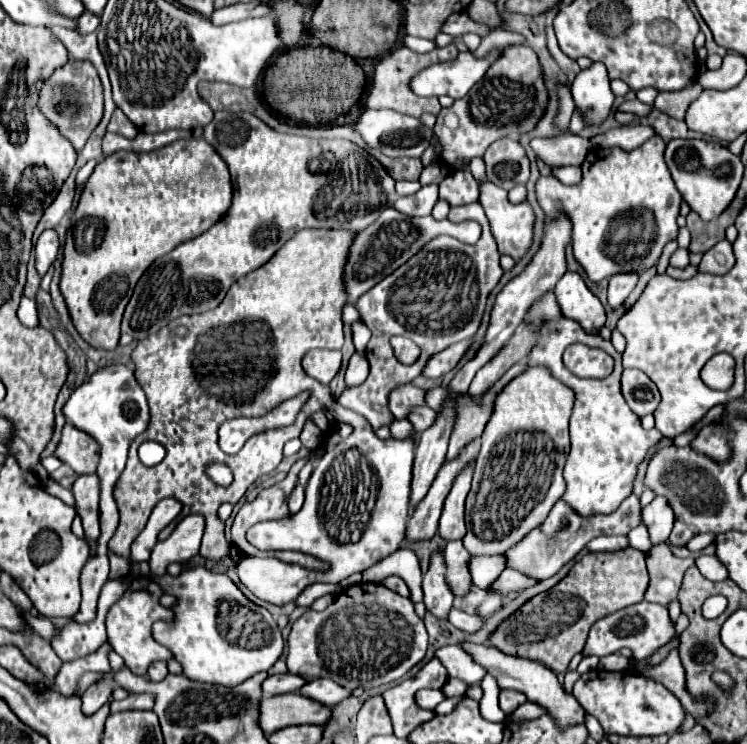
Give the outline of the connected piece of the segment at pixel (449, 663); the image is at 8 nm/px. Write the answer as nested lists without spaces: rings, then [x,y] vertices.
[[[458,645],[440,647],[438,653],[434,653],[434,657],[442,659],[442,665],[446,667],[450,677],[462,679],[468,685],[480,683],[482,677],[486,675],[486,669],[480,667],[478,663],[474,663],[472,657],[468,657],[468,653],[464,653],[464,649]]]

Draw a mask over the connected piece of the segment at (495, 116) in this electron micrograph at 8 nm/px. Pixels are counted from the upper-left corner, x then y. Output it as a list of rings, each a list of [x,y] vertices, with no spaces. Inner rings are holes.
[[[510,45],[502,49],[502,57],[490,65],[484,79],[478,81],[466,97],[456,99],[452,107],[440,111],[434,125],[434,135],[442,143],[440,161],[450,169],[460,169],[472,157],[484,155],[488,145],[492,145],[496,139],[534,129],[546,101],[548,93],[536,53],[526,45]]]

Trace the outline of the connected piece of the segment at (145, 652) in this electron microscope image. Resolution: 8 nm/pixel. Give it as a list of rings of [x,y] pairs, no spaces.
[[[142,577],[142,579],[136,579],[128,587],[128,591],[116,601],[116,605],[110,607],[110,611],[106,615],[105,626],[110,645],[124,659],[126,667],[136,675],[146,675],[146,669],[152,661],[168,661],[172,657],[172,653],[164,645],[156,643],[150,635],[150,627],[154,621],[172,619],[172,615],[174,615],[170,609],[166,609],[158,603],[160,597],[162,597],[162,589],[154,581]]]

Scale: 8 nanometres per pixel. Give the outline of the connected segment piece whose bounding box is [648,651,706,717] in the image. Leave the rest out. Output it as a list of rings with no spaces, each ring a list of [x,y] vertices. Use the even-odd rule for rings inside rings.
[[[672,651],[660,665],[656,665],[652,671],[648,671],[648,677],[654,677],[656,681],[660,681],[664,687],[668,687],[672,693],[678,695],[678,699],[682,701],[682,705],[696,717],[702,715],[706,705],[700,703],[696,705],[692,701],[692,697],[688,695],[688,691],[684,689],[684,675],[682,675],[682,663],[678,657],[678,651]]]

